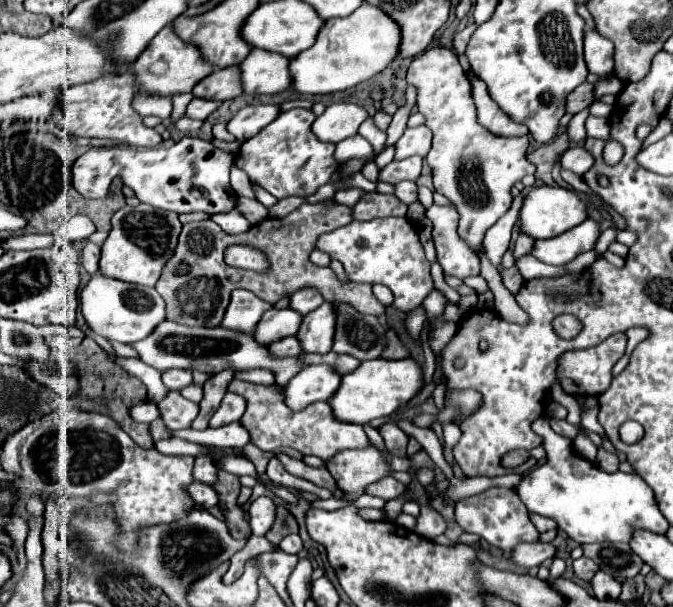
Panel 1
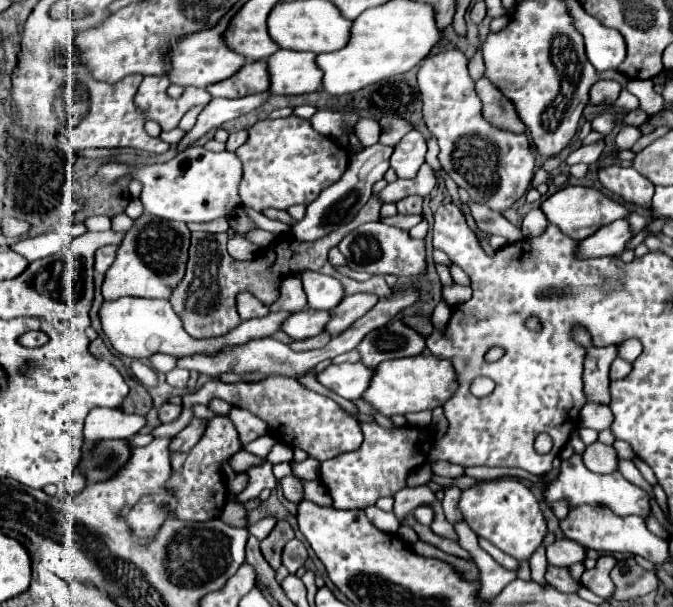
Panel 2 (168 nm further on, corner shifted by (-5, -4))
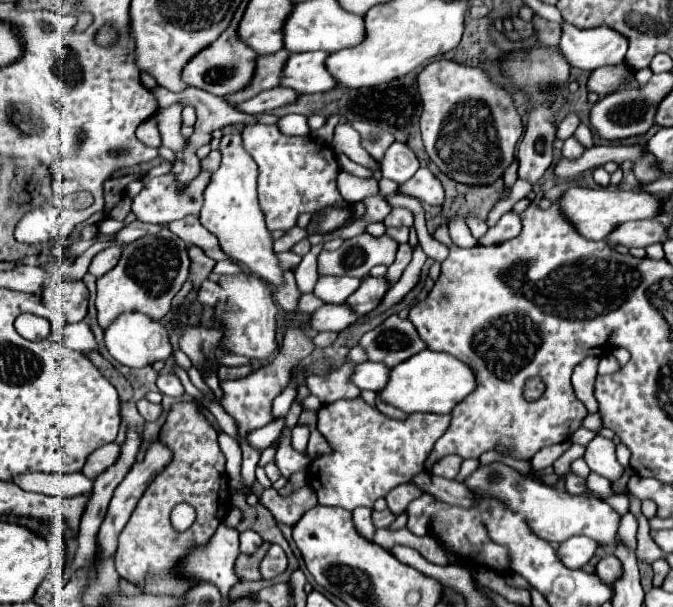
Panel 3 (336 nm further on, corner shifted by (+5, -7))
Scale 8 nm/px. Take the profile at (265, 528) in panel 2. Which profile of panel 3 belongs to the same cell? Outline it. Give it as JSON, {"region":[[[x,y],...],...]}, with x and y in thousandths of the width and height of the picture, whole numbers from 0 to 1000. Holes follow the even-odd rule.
{"region":[[[361,875],[358,878],[358,911],[376,911],[388,898],[388,881],[379,875]]]}

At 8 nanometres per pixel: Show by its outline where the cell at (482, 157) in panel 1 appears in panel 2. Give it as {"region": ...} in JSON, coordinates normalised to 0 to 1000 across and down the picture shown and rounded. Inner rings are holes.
{"region":[[[664,82],[664,86],[634,92],[623,112],[620,132],[623,132],[623,148],[629,158],[629,198],[640,224],[652,237],[655,277],[673,293],[673,300],[682,310],[691,310],[706,333],[724,336],[727,343],[738,349],[753,346],[765,329],[777,323],[777,316],[783,316],[783,306],[792,297],[795,257],[792,257],[783,224],[738,211],[718,194],[718,171],[712,158],[706,155],[706,135],[694,119],[694,96],[688,86]]]}

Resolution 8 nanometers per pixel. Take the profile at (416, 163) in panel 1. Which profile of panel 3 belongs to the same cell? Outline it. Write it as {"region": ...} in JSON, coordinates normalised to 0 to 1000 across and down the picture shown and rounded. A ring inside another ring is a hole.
{"region":[[[626,275],[608,298],[596,301],[590,318],[617,325],[623,331],[632,331],[637,338],[655,338],[658,334],[658,308],[652,295],[632,275]]]}

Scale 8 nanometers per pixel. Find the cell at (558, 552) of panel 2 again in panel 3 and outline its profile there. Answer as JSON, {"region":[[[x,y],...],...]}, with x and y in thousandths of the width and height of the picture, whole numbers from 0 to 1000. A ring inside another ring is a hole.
{"region":[[[848,885],[837,891],[825,911],[828,911],[828,921],[837,924],[840,934],[863,937],[884,914],[887,901],[890,898],[878,891],[875,885]]]}

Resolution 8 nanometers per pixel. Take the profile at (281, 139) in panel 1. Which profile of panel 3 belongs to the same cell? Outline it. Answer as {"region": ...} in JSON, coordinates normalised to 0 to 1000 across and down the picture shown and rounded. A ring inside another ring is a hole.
{"region":[[[367,206],[358,219],[364,249],[376,259],[385,275],[382,315],[388,348],[400,381],[426,381],[438,371],[444,351],[465,351],[489,338],[513,334],[501,315],[498,295],[504,272],[492,242],[471,236],[465,226],[423,222],[412,206]]]}

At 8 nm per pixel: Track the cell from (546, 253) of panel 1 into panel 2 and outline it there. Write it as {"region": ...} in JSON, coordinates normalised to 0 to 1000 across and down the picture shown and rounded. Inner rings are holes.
{"region":[[[917,362],[908,366],[890,382],[884,382],[878,392],[863,395],[857,409],[857,422],[863,425],[890,425],[890,422],[917,422],[929,412],[929,402],[941,392],[935,362]]]}

